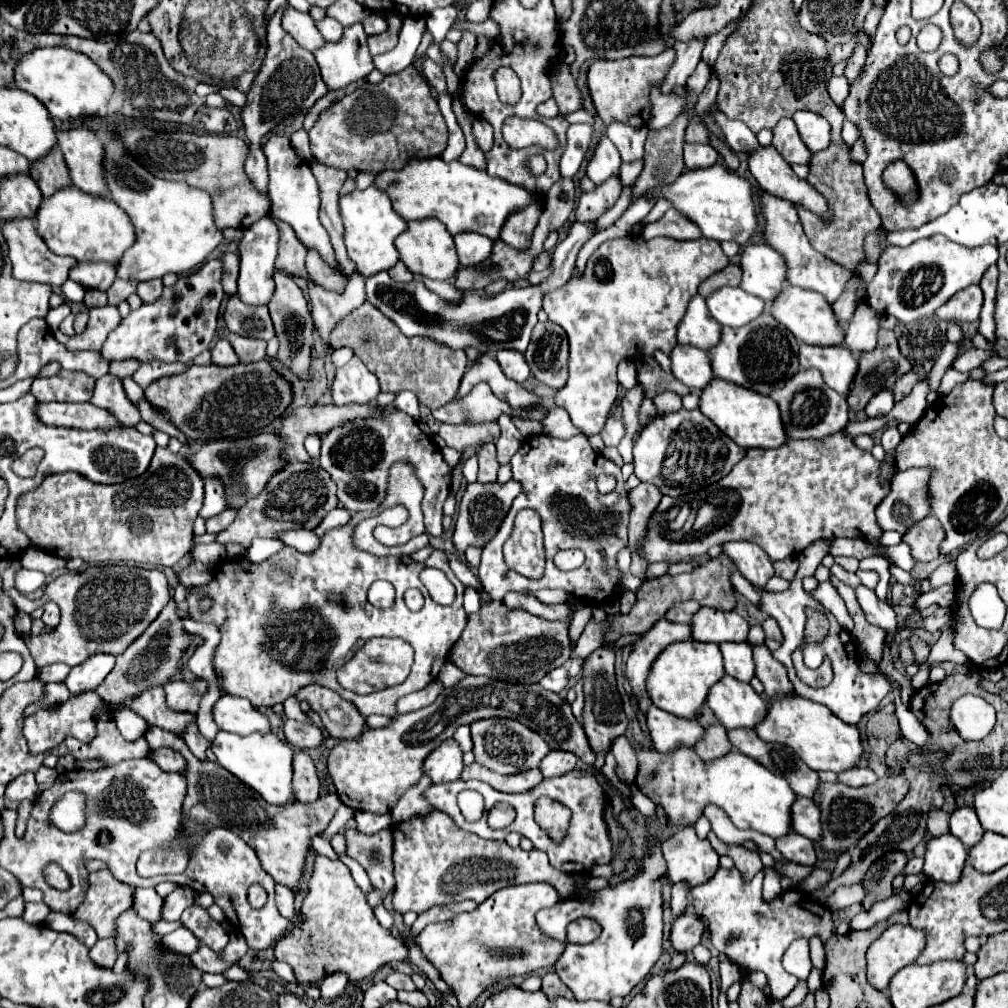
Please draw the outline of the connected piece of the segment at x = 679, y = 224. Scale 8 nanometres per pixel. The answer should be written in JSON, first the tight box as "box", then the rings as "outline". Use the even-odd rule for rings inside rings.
{"box":[642,208,700,240],"outline":[[[670,208],[660,220],[646,224],[646,228],[642,228],[644,240],[652,240],[656,236],[666,236],[674,240],[696,240],[700,238],[700,230],[696,228],[696,224],[692,224],[690,220],[680,216],[674,208]]]}

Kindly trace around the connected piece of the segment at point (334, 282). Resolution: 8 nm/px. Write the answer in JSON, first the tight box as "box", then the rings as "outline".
{"box":[306,252,347,292],"outline":[[[308,252],[306,256],[306,268],[310,272],[310,276],[314,278],[314,282],[318,282],[318,285],[324,286],[326,290],[338,290],[343,292],[347,283],[342,276],[336,276],[330,266],[326,266],[324,262],[320,262],[318,254],[316,252]]]}

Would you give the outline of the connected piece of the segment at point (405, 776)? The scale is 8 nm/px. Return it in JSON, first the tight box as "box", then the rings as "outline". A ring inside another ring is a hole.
{"box":[328,676,596,814],"outline":[[[466,676],[458,684],[444,688],[440,696],[426,708],[398,714],[384,728],[368,728],[352,740],[338,742],[328,756],[328,770],[342,804],[352,810],[386,814],[396,806],[396,800],[416,784],[422,776],[422,762],[436,746],[452,738],[458,726],[470,726],[486,718],[512,718],[538,732],[552,750],[568,750],[584,764],[592,766],[596,754],[588,748],[582,726],[572,716],[570,704],[540,684],[504,684],[488,676]]]}

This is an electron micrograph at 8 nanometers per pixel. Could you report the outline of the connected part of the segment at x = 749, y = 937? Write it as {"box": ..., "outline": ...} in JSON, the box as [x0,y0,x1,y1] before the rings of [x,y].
{"box":[690,868,832,1000],"outline":[[[718,868],[712,880],[690,890],[690,898],[696,914],[708,920],[714,948],[746,970],[762,970],[768,978],[772,998],[784,1000],[798,984],[798,978],[782,968],[782,954],[796,938],[812,938],[818,934],[822,942],[826,942],[832,934],[832,912],[818,902],[814,904],[810,894],[800,894],[803,891],[794,888],[772,902],[764,902],[762,880],[764,872],[758,872],[752,882],[744,886],[736,868]]]}

